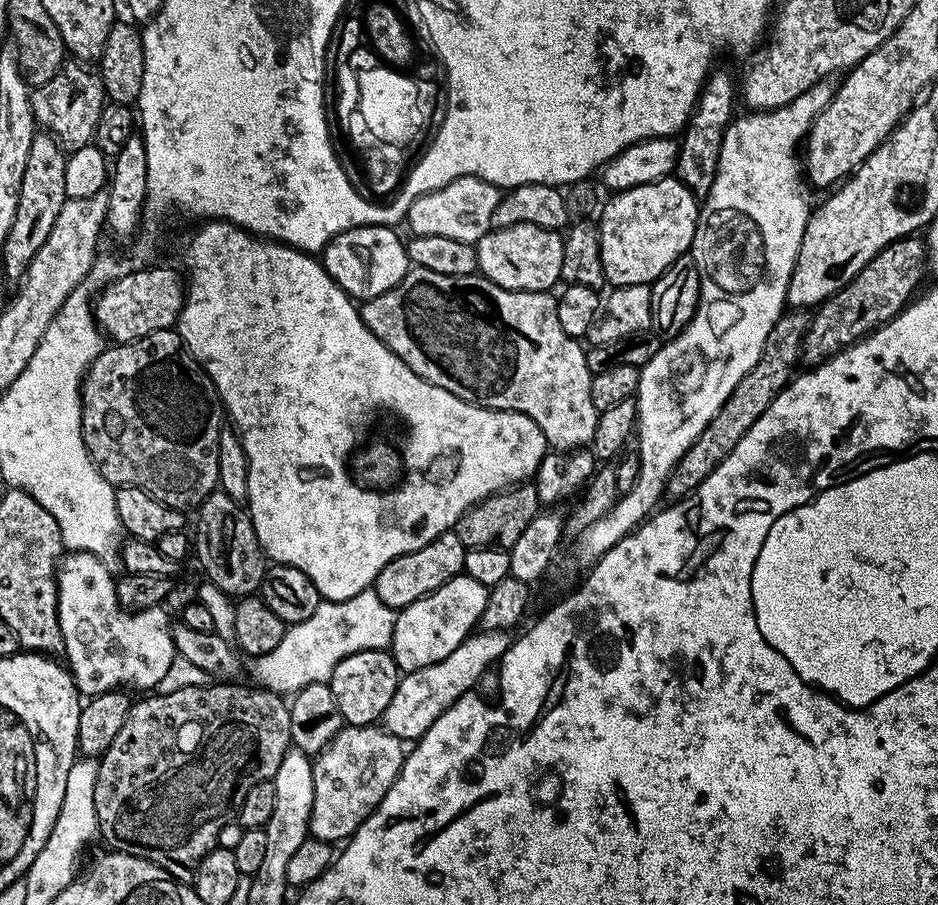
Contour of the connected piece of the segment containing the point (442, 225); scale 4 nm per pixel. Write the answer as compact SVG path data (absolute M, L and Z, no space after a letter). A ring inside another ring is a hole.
M477 176L454 178L454 182L413 200L406 225L412 236L445 236L458 238L458 242L475 244L492 228L490 217L494 215L494 206L498 206L501 195L501 189L496 185Z

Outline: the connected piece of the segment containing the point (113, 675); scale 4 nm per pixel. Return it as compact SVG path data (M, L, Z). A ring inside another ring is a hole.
M69 551L61 559L56 573L58 622L62 626L64 639L63 655L68 656L66 664L71 671L72 681L76 684L77 692L84 698L123 688L155 689L156 684L166 678L166 670L170 670L172 661L177 659L168 609L163 606L139 610L123 608L116 596L115 587L110 586L110 580L108 584L108 568L104 564L107 563L92 552Z

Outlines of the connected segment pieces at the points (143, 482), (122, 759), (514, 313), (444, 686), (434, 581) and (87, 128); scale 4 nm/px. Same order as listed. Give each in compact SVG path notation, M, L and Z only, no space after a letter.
M167 328L166 330L154 330L146 334L146 338L126 342L125 344L113 343L105 347L103 352L98 354L98 358L88 367L84 377L84 387L82 389L82 411L80 414L80 427L84 429L84 445L88 451L88 456L94 462L94 466L113 486L138 486L146 490L158 502L166 502L166 506L188 510L188 507L199 505L200 501L212 492L217 491L219 478L219 434L222 429L220 419L225 419L226 413L220 403L220 396L216 392L214 382L208 376L208 371L203 364L192 356L184 346L184 339L179 331Z
M240 682L191 684L189 688L182 690L148 694L145 695L148 696L145 700L138 700L133 703L125 725L122 726L121 730L118 730L117 737L114 738L114 742L99 759L96 769L94 808L97 829L101 839L104 838L111 849L125 852L131 856L141 856L144 860L154 862L159 868L165 868L177 880L181 882L191 881L196 868L204 861L206 854L219 845L222 826L229 823L239 813L242 798L246 798L250 786L258 786L258 782L266 782L278 774L278 766L282 766L282 758L286 758L292 743L289 701L281 693L273 692L270 688L263 686L247 688L244 684L236 683Z
M412 266L409 267L406 278L402 278L402 282L398 282L398 286L386 290L386 294L378 294L378 298L363 301L359 305L359 309L365 326L391 352L398 354L398 358L402 358L402 362L406 362L406 366L410 366L410 370L414 370L414 374L418 374L418 378L422 378L434 386L442 386L442 390L450 390L450 394L454 394L471 404L476 404L480 408L493 408L499 412L526 414L526 418L530 418L530 422L534 422L534 426L538 426L538 430L542 430L549 449L557 452L570 452L574 448L588 448L591 445L598 415L594 402L590 398L590 382L594 373L586 366L585 345L577 337L566 334L566 330L562 330L562 325L558 322L556 296L551 291L515 292L514 290L506 290L479 274L475 276L434 274L434 270Z
M480 630L469 635L468 639L458 646L458 650L442 658L442 662L422 666L422 670L403 673L400 684L394 690L394 698L390 698L390 706L386 706L382 717L384 731L394 734L399 740L405 742L419 740L455 700L462 698L467 692L477 687L475 684L483 678L484 671L492 663L493 667L508 653L513 639L511 631L485 632Z
M449 530L426 546L386 562L386 566L382 566L378 574L374 590L378 598L386 602L386 606L393 610L405 608L410 606L410 602L418 602L418 598L429 596L434 590L446 586L446 582L450 582L455 576L461 575L467 553L468 549L464 547L462 538L458 538L456 531Z
M75 58L69 59L50 82L31 89L32 113L37 125L49 132L68 154L89 147L95 141L98 118L106 103L103 82L93 69L91 72L88 68L91 67Z

